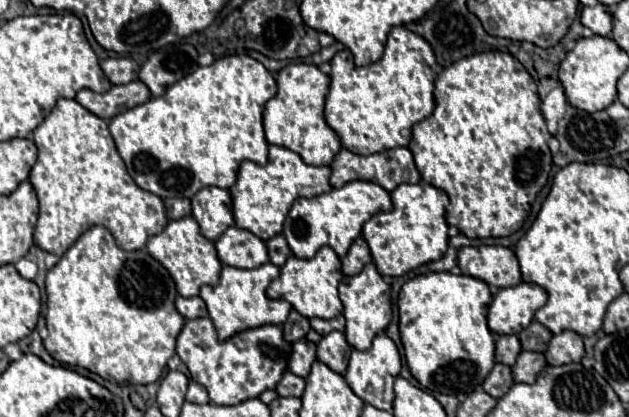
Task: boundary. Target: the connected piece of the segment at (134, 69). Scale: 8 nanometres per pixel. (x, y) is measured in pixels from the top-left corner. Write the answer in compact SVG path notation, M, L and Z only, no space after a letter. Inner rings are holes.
M114 57L114 59L104 59L100 63L104 75L110 79L112 85L122 85L138 79L138 65L128 59L128 57Z

